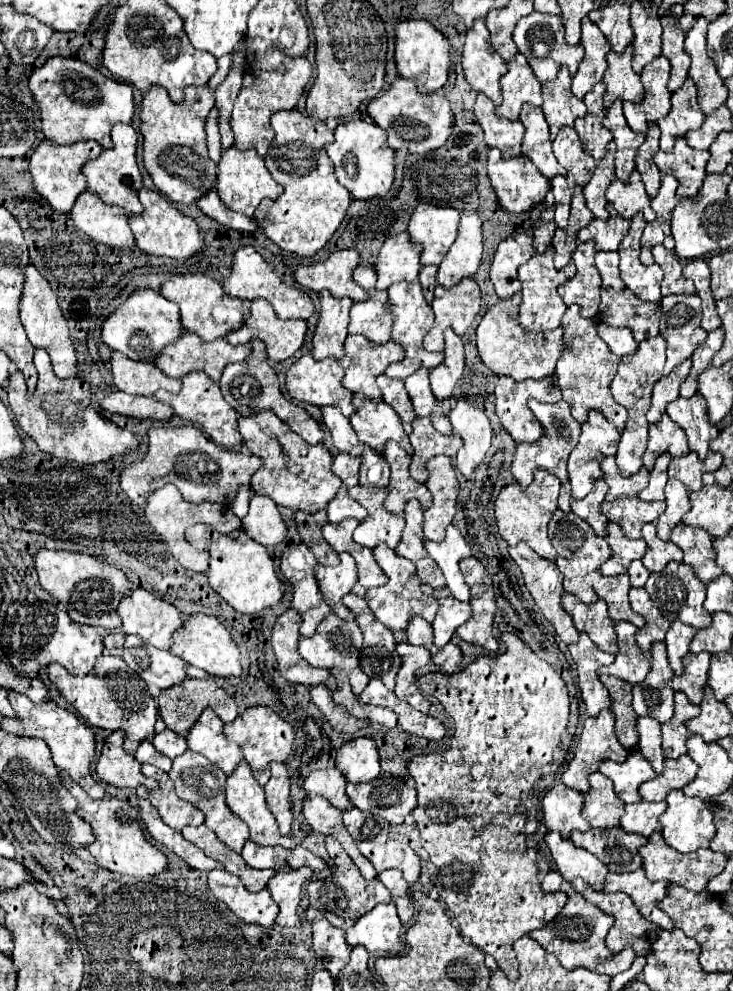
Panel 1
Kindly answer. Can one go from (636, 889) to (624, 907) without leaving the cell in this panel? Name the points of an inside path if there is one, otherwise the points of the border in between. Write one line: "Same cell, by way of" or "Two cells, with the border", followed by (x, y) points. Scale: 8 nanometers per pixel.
Two cells, with the border (604, 890), (605, 893), (621, 892), (629, 895), (637, 909), (641, 912), (641, 915), (649, 918), (649, 921), (656, 923), (660, 929)

